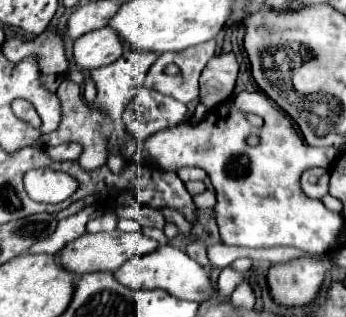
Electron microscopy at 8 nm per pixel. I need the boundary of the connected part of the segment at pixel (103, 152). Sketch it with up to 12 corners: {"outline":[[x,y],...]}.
{"outline":[[65,79],[59,129],[37,139],[83,145],[79,163],[97,169],[107,161],[105,137],[113,121],[81,99],[81,87]]}

